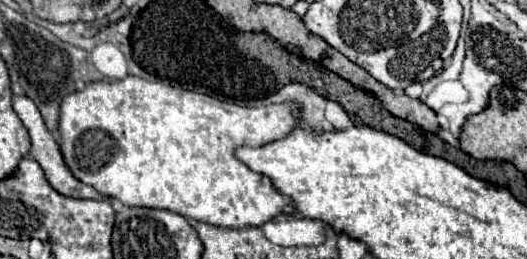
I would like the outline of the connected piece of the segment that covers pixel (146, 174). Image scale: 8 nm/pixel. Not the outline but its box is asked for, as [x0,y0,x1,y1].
[59,75,299,229]

